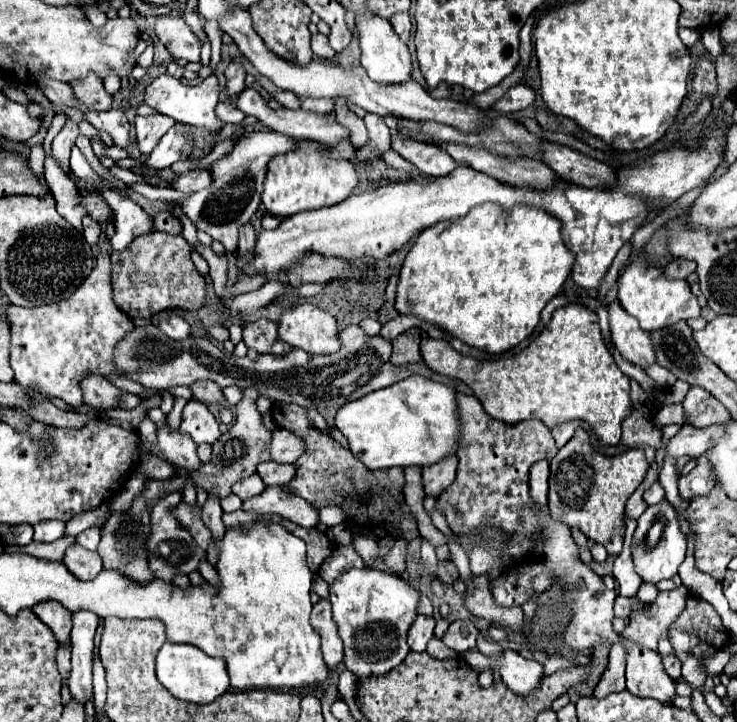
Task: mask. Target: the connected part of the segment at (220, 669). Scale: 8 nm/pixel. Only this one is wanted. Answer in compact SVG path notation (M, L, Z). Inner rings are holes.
M166 641L162 649L158 651L156 657L156 675L158 681L176 697L182 701L192 701L192 703L210 703L226 689L230 687L226 667L220 659L214 659L206 655L202 649L194 645L182 645L182 643L172 643Z

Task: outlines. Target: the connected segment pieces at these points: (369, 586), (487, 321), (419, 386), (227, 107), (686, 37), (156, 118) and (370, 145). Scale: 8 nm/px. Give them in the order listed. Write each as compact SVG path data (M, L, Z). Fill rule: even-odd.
M350 569L330 585L334 623L344 641L344 665L356 677L384 675L408 655L406 633L414 621L420 593L394 573L378 569Z
M482 203L482 205L472 207L468 211L468 215L464 215L456 221L440 221L440 223L424 229L418 235L418 239L414 241L414 245L408 251L408 255L402 263L402 269L400 269L400 283L398 283L398 291L396 291L396 311L402 315L416 315L416 317L422 317L434 325L440 325L442 329L452 333L452 337L464 341L466 345L478 347L478 349L488 351L488 353L502 353L502 351L518 345L520 341L524 341L526 337L532 335L534 327L540 321L542 309L546 307L546 303L552 297L556 297L560 293L564 281L568 279L568 275L572 271L572 263L574 263L574 253L566 247L566 243L562 239L562 223L554 215L550 215L542 209L536 209L536 207L522 205L522 203L516 203L512 207L512 211L502 209L502 205L498 205L498 203Z
M422 375L372 391L336 411L334 425L348 439L356 459L368 469L430 465L458 449L456 391Z
M222 101L218 107L216 107L216 115L226 121L226 123L242 123L242 119L246 117L242 111L238 111L230 101Z
M679 27L678 34L682 43L686 45L686 47L692 47L698 39L700 39L700 33L696 31L696 29L689 29L684 27Z
M152 113L148 117L136 117L134 125L136 125L136 143L138 143L138 149L142 153L150 153L160 137L170 129L174 127L174 119L166 117L166 115L160 115L160 113Z
M366 113L364 117L364 123L368 127L368 143L358 149L358 159L360 161L366 161L366 159L376 159L380 153L388 151L390 149L390 129L388 125L384 123L384 119L376 113Z

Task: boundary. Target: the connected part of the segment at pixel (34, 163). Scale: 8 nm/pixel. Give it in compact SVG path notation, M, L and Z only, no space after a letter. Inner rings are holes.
M34 145L32 149L30 149L30 169L38 175L38 177L42 177L44 175L44 147L42 145Z

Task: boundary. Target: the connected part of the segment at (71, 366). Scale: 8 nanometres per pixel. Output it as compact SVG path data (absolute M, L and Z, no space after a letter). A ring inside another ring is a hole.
M108 251L98 253L96 267L90 277L82 283L82 287L78 287L78 291L74 291L70 299L42 307L8 305L6 319L12 327L10 365L14 369L14 379L18 379L24 387L34 383L38 391L48 397L60 397L68 405L80 407L80 383L86 375L124 377L114 363L114 349L134 329L134 323L112 297Z

